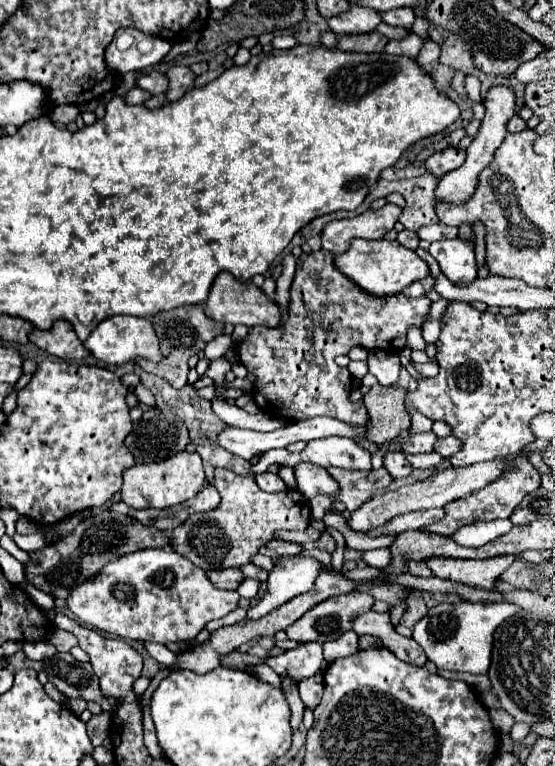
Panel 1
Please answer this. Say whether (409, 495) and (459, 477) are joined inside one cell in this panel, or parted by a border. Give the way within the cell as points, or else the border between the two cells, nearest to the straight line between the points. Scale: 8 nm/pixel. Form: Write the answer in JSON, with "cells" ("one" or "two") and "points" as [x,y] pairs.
{"cells":"one","points":[[430,491],[450,491]]}

